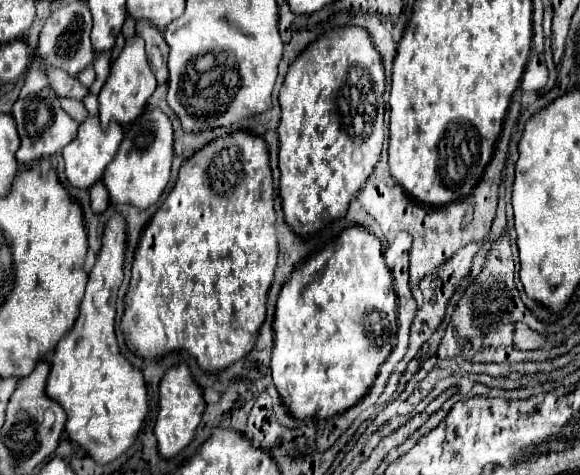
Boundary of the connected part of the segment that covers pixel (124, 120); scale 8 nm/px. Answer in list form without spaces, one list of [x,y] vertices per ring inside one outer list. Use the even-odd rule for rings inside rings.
[[[126,18],[124,26],[122,26],[122,34],[126,38],[126,46],[120,52],[120,56],[116,58],[116,62],[112,64],[108,82],[104,84],[104,88],[102,88],[100,96],[98,96],[98,100],[100,100],[100,126],[102,128],[108,128],[108,124],[112,120],[118,122],[120,126],[132,124],[140,116],[140,112],[144,110],[148,98],[152,96],[152,92],[158,86],[156,76],[154,76],[154,72],[148,66],[148,58],[146,58],[146,52],[144,52],[144,40],[140,40],[140,36],[134,36],[134,26],[136,26],[136,20]]]

